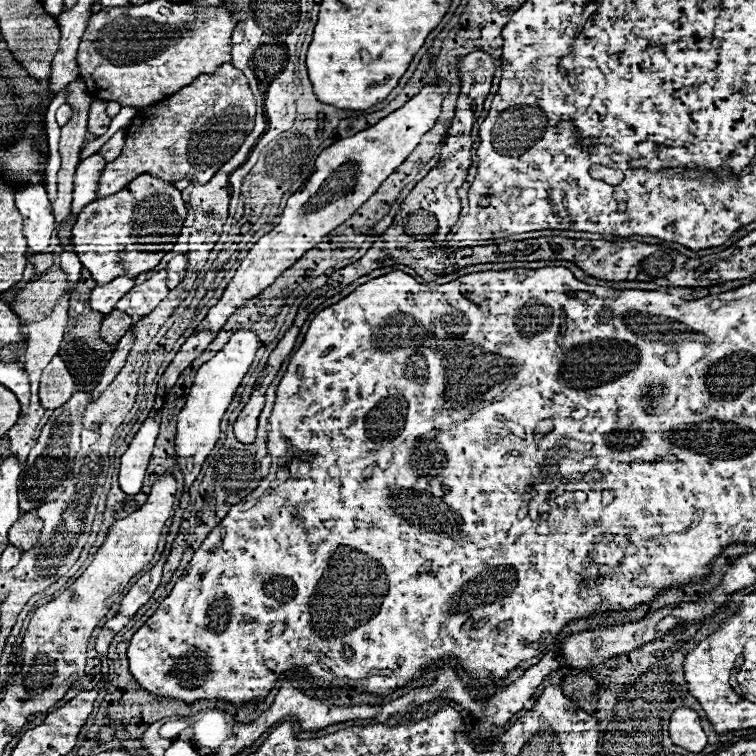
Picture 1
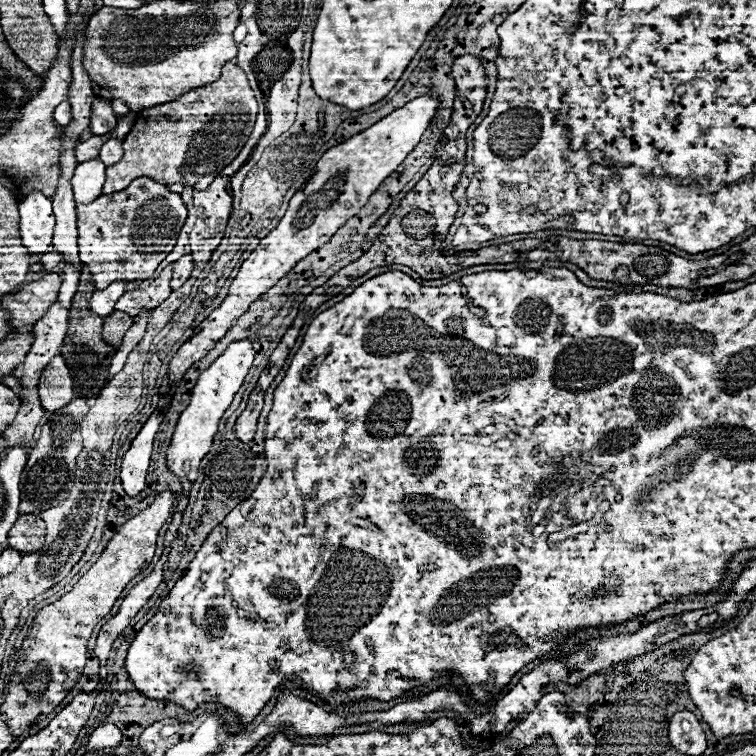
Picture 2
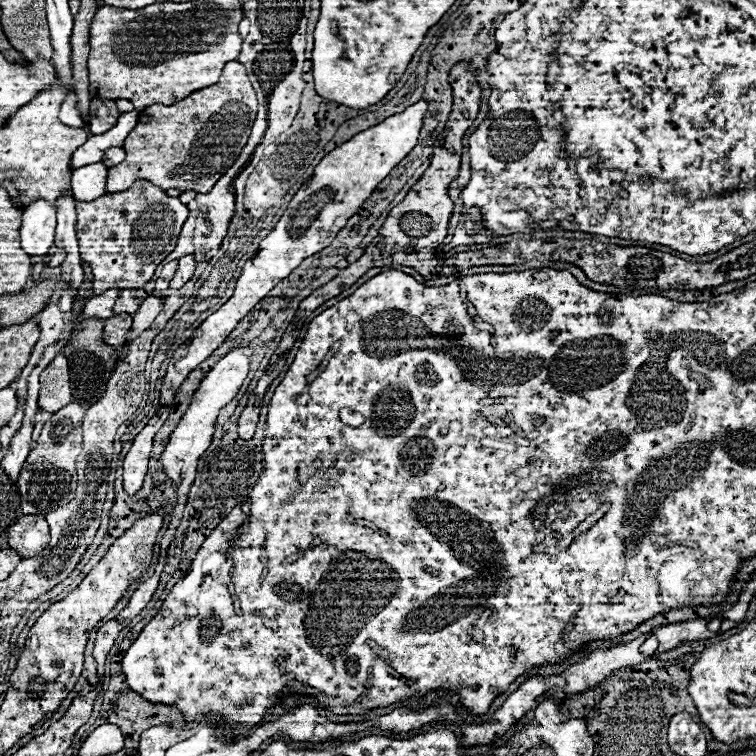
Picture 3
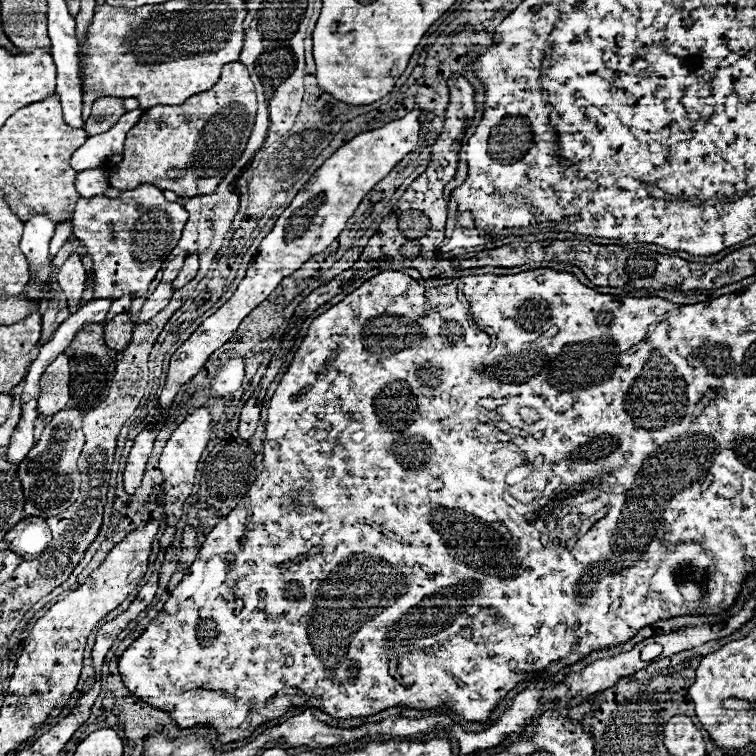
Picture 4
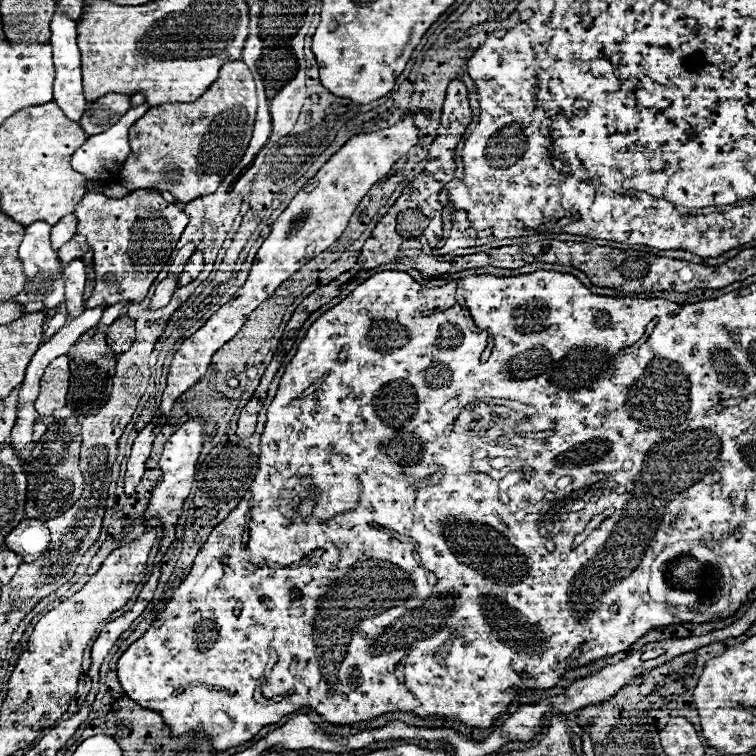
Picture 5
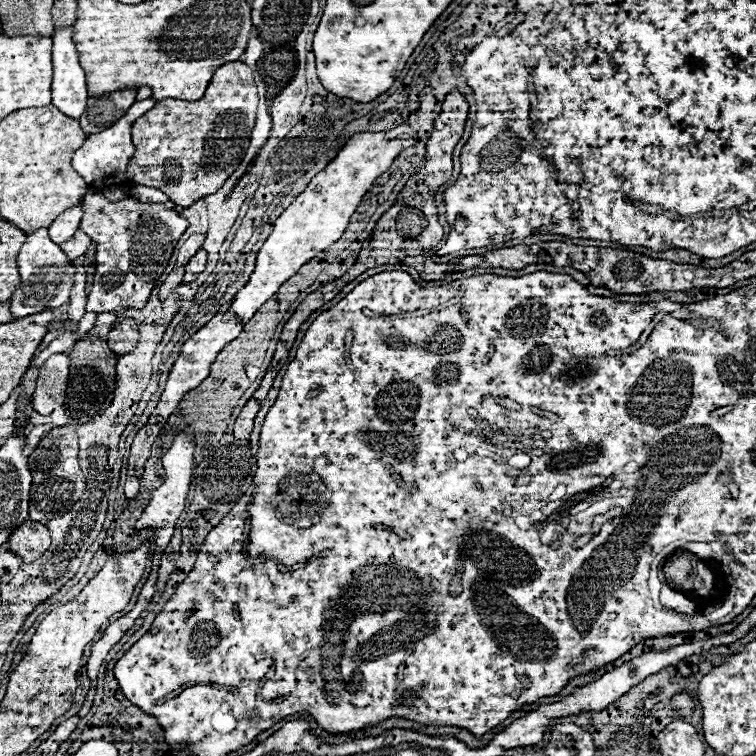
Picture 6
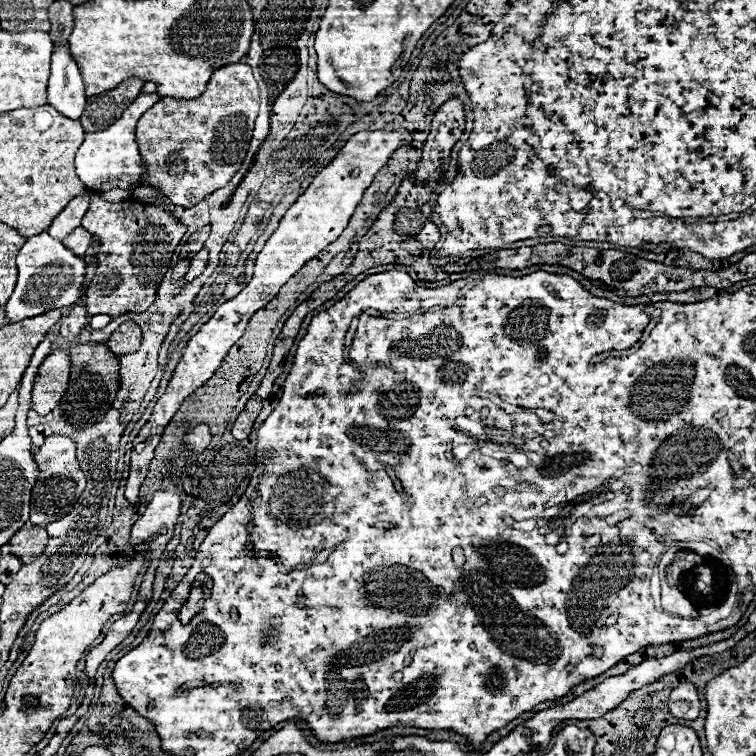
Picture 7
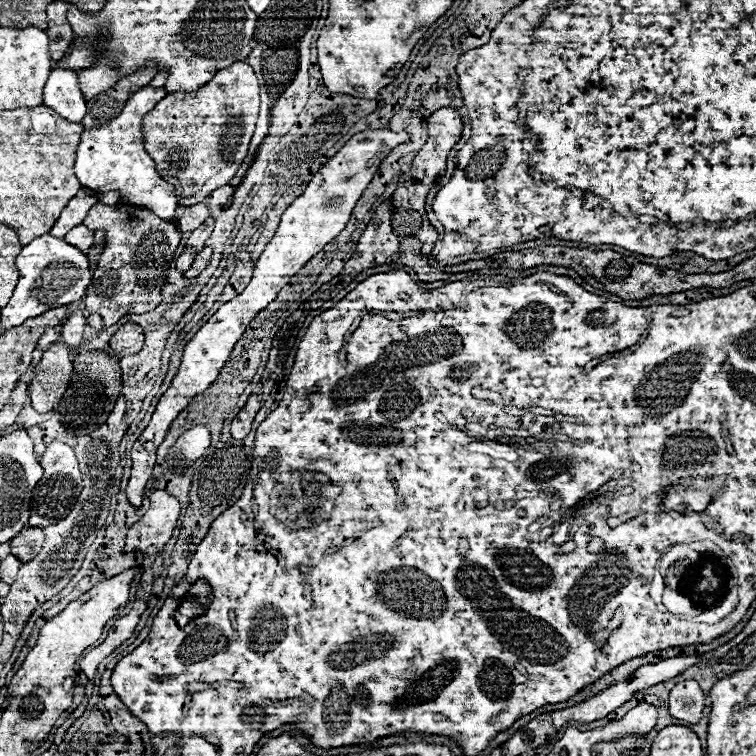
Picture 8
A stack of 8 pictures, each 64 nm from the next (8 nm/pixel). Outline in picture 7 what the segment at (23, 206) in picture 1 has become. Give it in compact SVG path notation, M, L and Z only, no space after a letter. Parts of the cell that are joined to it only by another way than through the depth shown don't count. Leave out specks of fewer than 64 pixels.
M40 232L26 240L26 244L18 252L18 284L6 302L8 322L20 322L24 318L32 318L44 314L54 308L72 306L80 296L80 286L84 284L86 264L74 256L62 242L48 236L48 232Z

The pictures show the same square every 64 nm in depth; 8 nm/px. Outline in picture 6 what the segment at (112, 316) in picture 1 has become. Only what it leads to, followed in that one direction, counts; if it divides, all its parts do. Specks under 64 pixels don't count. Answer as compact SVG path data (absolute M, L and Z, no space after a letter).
M126 318L120 324L116 324L110 330L110 334L106 336L110 350L116 352L116 354L128 354L130 350L134 350L138 338L140 338L138 326L136 326L136 322L132 318Z

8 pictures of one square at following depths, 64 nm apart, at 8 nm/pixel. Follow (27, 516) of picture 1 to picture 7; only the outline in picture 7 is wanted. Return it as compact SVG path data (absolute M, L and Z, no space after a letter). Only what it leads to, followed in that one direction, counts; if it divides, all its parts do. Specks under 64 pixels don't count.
M26 522L8 542L12 548L12 554L16 554L24 564L34 562L42 550L44 550L44 538L46 538L46 528L36 526L32 522Z

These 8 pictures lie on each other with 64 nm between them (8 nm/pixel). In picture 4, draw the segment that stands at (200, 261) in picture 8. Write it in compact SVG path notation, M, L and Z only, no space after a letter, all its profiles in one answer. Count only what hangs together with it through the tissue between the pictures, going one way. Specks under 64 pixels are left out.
M190 254L190 256L186 256L186 260L184 260L184 266L182 266L182 270L178 272L178 276L176 276L176 280L172 282L172 288L176 290L176 288L182 288L184 284L188 284L194 276L196 276L196 272L198 272L198 256L196 254Z

